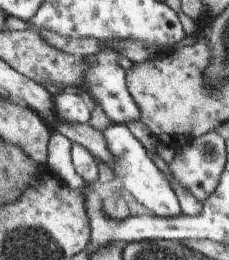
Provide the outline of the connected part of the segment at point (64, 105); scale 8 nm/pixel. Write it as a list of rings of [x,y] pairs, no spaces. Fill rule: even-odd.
[[[72,90],[52,95],[52,99],[54,99],[56,115],[66,123],[84,125],[91,118],[90,113],[95,108],[94,103],[88,99],[88,95],[80,95]]]

